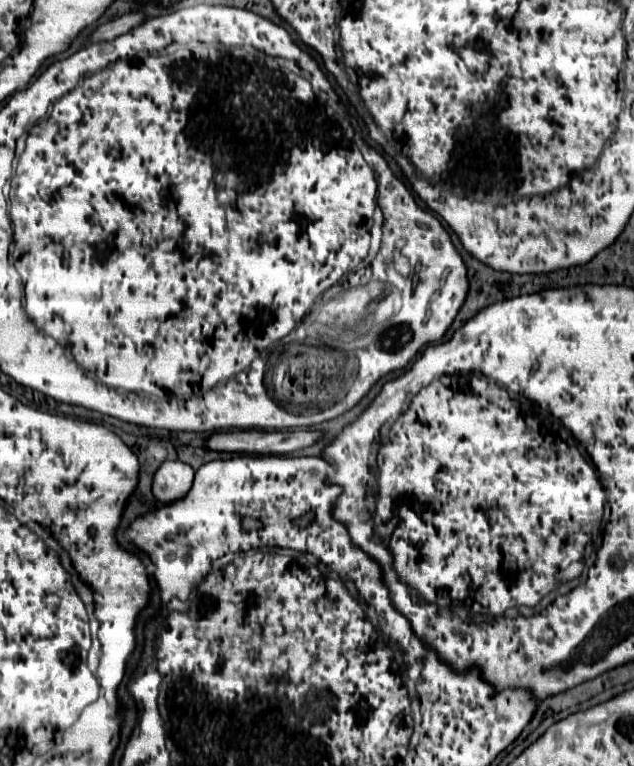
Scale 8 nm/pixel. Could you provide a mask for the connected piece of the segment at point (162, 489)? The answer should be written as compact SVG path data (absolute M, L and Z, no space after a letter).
M165 461L153 477L153 493L163 505L179 501L185 493L189 493L193 477L195 471L191 465L181 461Z

